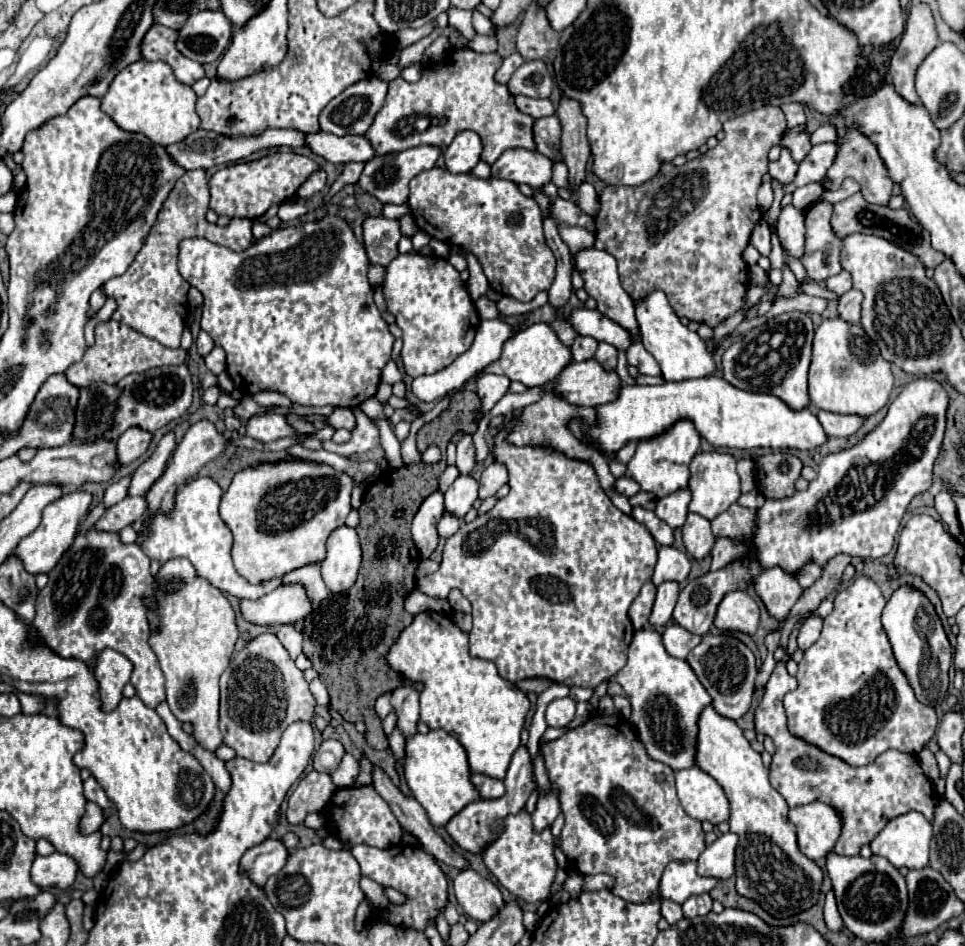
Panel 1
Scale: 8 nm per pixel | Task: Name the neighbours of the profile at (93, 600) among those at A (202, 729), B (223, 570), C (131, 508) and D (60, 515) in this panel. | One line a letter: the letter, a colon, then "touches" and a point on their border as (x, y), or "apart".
A: touches (148, 638)
B: touches (143, 551)
C: touches (106, 531)
D: touches (64, 553)

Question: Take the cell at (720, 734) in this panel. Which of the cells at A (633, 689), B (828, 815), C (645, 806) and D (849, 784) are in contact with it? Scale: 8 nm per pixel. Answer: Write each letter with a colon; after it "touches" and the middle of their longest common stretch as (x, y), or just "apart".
A: touches (697, 731)
B: touches (796, 838)
C: apart
D: touches (776, 789)

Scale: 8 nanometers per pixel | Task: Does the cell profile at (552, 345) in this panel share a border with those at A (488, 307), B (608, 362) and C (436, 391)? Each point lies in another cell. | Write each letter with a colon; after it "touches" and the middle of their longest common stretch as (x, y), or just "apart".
A: apart
B: apart
C: touches (495, 359)

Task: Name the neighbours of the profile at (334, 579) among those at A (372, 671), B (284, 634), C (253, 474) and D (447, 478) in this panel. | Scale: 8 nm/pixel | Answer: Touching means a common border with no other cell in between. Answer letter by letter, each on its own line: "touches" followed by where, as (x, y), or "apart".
A: touches (359, 565)
B: apart
C: touches (326, 540)
D: apart

